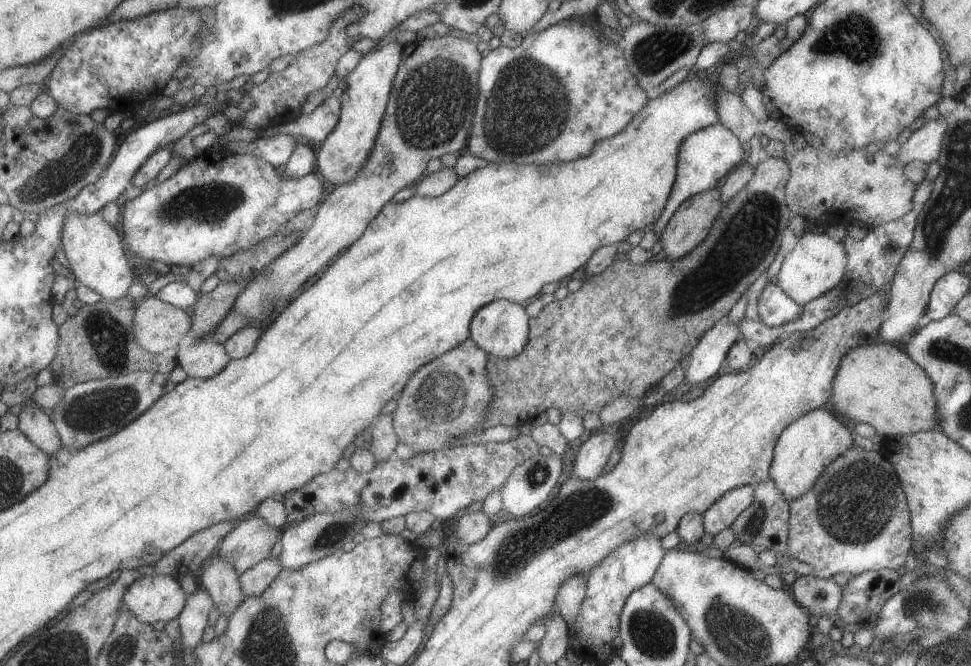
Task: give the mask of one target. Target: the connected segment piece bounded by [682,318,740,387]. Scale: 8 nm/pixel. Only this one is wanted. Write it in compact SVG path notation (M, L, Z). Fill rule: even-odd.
M726 318L719 320L688 353L682 382L689 387L699 386L716 374L729 348L740 339L739 334L738 323L726 322Z

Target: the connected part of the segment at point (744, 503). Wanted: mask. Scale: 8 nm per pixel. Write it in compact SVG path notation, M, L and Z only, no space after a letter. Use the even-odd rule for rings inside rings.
M744 485L725 492L702 513L704 533L711 536L731 527L738 515L751 505L753 486Z

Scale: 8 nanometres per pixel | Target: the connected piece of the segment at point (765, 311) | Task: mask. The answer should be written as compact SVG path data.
M775 283L766 284L757 298L757 317L767 327L777 327L795 320L801 307L788 298Z

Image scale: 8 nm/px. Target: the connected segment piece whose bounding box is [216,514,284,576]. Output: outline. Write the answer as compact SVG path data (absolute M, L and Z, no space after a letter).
M253 514L235 526L216 554L229 560L241 576L271 556L275 544L282 541L283 531Z

